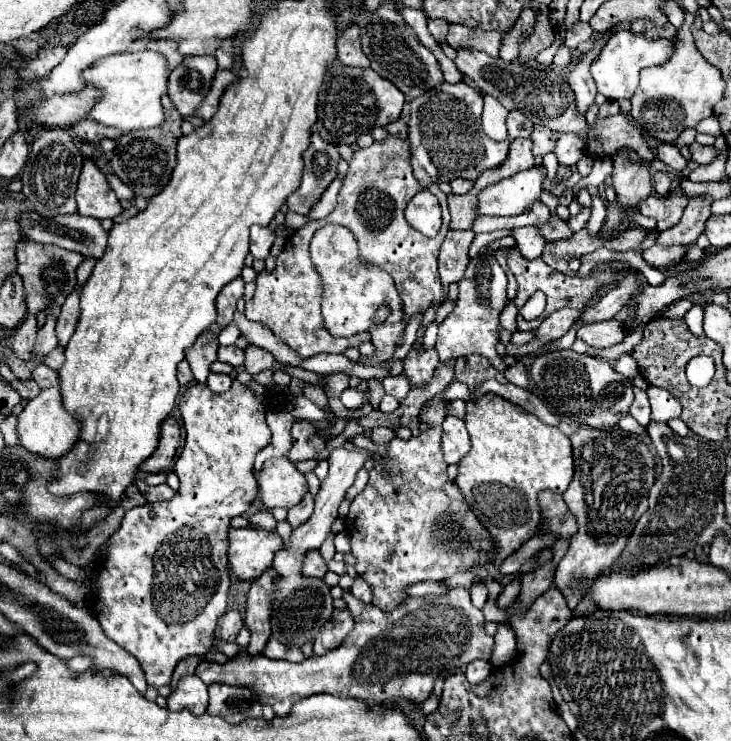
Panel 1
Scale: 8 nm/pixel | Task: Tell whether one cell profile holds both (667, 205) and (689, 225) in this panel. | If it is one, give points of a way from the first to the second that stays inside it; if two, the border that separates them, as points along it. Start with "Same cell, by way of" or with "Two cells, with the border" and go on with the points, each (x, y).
Two cells, with the border (660, 232), (669, 230), (680, 222), (688, 205), (689, 198)

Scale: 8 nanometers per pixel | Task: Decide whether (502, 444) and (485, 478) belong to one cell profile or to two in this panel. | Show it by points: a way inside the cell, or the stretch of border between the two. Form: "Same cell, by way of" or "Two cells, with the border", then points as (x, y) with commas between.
Same cell, by way of (485, 456)

